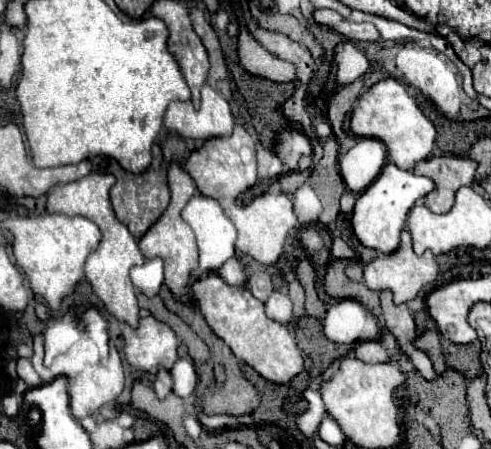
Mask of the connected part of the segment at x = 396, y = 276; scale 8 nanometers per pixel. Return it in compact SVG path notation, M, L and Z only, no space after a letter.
M402 232L402 240L396 252L392 254L380 254L376 260L372 260L366 270L364 270L364 282L370 290L390 290L394 294L394 302L402 304L402 302L410 302L418 296L418 292L434 282L438 276L438 264L434 260L432 252L424 252L422 256L416 256L412 250L412 240L410 240L410 232Z

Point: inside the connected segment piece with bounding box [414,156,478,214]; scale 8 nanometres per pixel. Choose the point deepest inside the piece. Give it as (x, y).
(449, 173)

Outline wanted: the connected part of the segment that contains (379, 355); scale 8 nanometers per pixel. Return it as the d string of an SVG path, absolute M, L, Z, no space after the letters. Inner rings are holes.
M376 340L372 342L362 342L356 346L354 350L356 358L362 360L362 362L368 362L368 364L378 364L378 362L386 362L388 360L388 354L384 350L384 346Z

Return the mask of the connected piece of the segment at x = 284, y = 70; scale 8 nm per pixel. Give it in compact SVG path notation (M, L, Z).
M240 28L240 34L238 34L238 58L242 68L254 76L273 82L292 82L296 78L294 66L266 52L266 48L262 48L248 34L246 28Z

